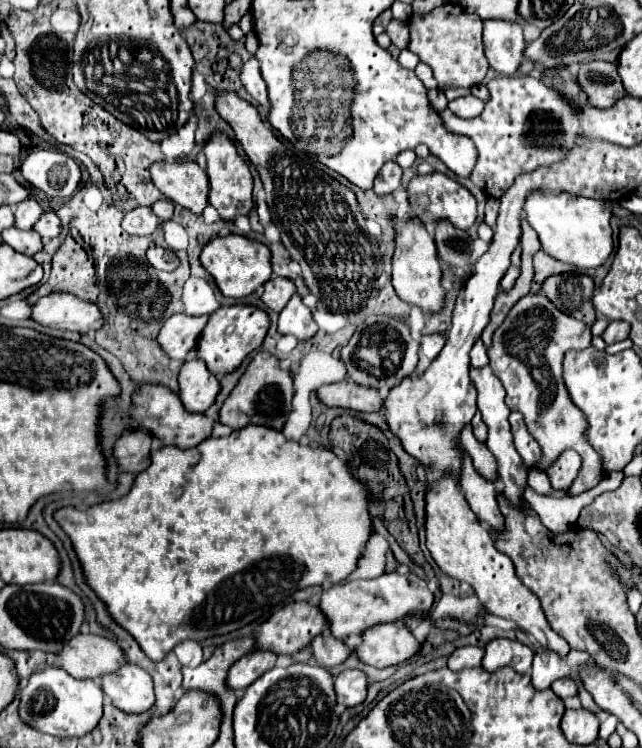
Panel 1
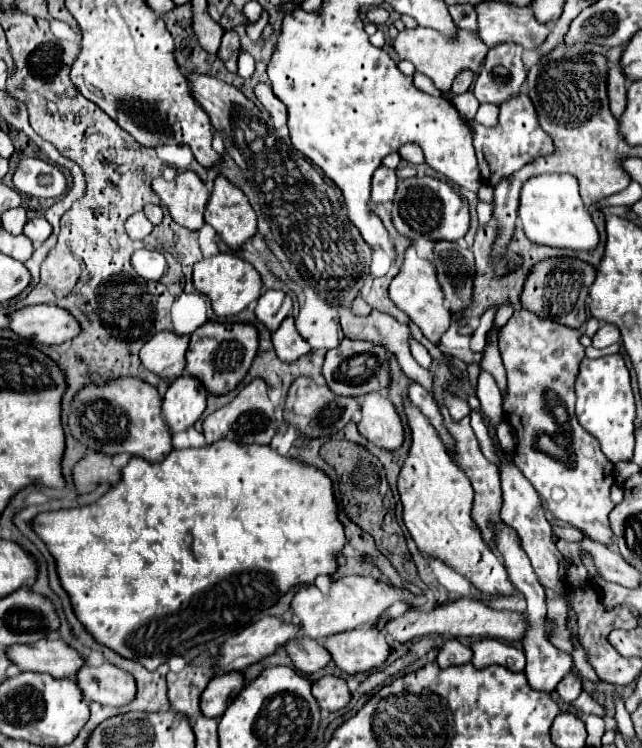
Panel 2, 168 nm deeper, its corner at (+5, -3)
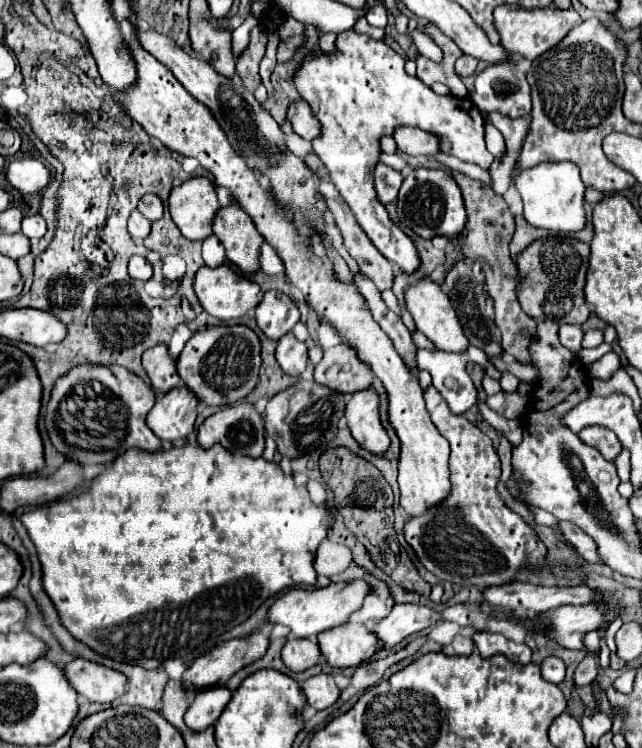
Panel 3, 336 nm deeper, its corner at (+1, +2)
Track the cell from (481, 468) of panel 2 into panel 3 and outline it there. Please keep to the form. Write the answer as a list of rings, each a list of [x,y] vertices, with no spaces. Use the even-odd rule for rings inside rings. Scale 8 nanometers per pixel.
[[[429,386],[425,392],[425,402],[427,410],[431,414],[431,422],[439,430],[439,434],[449,442],[451,446],[451,456],[449,456],[449,480],[451,480],[451,492],[449,496],[439,502],[437,506],[429,508],[423,516],[409,518],[403,526],[403,534],[407,544],[415,550],[419,562],[437,578],[447,580],[451,584],[459,586],[477,586],[477,588],[487,588],[493,584],[507,584],[515,582],[517,572],[523,566],[529,566],[531,572],[537,572],[541,566],[545,566],[547,558],[547,546],[537,538],[535,530],[529,528],[521,516],[511,512],[501,496],[497,494],[495,486],[501,476],[501,464],[499,456],[489,440],[477,426],[467,422],[465,416],[455,416],[449,412],[447,402],[439,392],[435,392],[435,386]]]

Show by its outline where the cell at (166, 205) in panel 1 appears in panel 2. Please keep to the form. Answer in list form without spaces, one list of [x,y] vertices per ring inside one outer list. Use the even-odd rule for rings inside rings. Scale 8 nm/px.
[[[145,205],[143,213],[145,213],[145,217],[147,217],[153,225],[159,225],[161,219],[163,219],[163,209],[161,209],[159,205]]]

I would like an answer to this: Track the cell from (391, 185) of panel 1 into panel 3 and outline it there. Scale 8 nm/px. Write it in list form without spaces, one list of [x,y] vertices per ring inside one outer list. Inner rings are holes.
[[[381,162],[375,166],[373,176],[375,176],[375,190],[377,190],[379,202],[381,204],[393,202],[397,198],[397,192],[399,192],[399,186],[403,182],[403,176],[397,170],[393,170],[393,168],[389,168],[389,166],[381,164]]]

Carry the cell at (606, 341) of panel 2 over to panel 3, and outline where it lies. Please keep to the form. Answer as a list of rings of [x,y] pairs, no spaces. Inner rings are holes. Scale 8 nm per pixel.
[[[587,330],[583,334],[583,342],[581,342],[581,348],[595,348],[603,342],[603,332],[601,330]]]

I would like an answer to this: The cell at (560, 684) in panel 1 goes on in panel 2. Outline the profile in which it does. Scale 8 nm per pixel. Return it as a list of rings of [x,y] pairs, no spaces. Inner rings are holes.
[[[571,673],[569,677],[563,677],[563,681],[559,681],[559,685],[557,685],[555,691],[559,693],[559,697],[561,697],[565,703],[575,701],[575,699],[579,697],[579,693],[583,691],[583,687],[581,687],[581,677],[575,675],[575,673]]]

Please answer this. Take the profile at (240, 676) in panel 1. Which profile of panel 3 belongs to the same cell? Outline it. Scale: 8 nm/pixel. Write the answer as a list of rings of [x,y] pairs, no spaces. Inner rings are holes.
[[[225,686],[217,688],[207,688],[203,692],[197,692],[193,698],[187,714],[185,714],[185,724],[193,732],[201,732],[217,722],[221,712],[225,710],[227,702],[231,698],[231,692]]]

